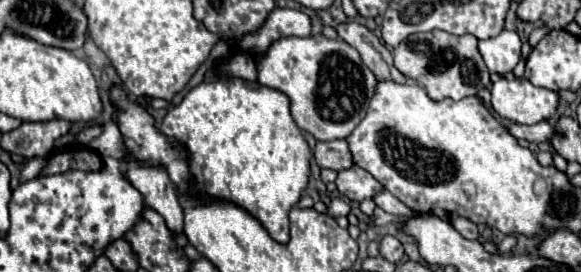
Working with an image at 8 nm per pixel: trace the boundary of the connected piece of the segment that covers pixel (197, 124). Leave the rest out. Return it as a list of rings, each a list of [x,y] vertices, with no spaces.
[[[242,78],[202,82],[166,114],[160,132],[174,138],[176,144],[180,144],[188,152],[188,172],[192,178],[188,194],[202,200],[222,200],[240,206],[266,228],[272,240],[280,244],[286,244],[290,240],[288,212],[298,204],[304,188],[308,186],[312,152],[290,114],[290,102],[286,94]]]

